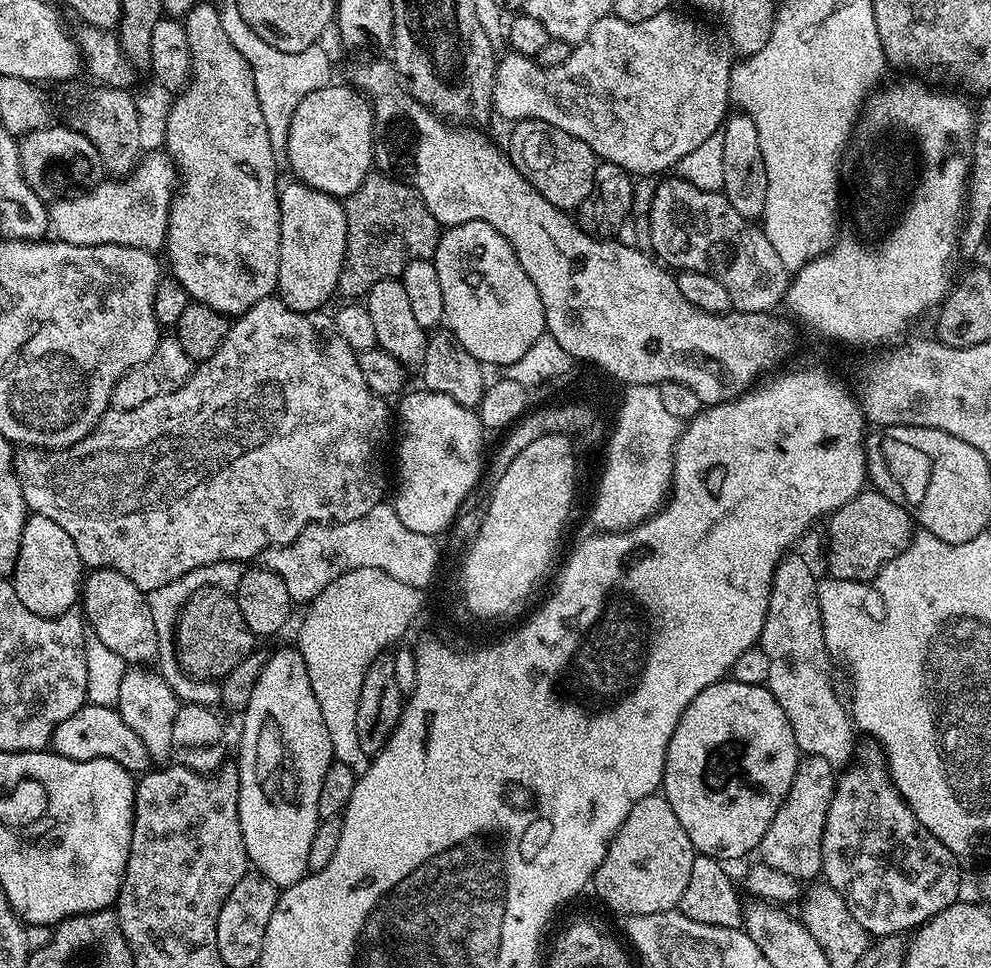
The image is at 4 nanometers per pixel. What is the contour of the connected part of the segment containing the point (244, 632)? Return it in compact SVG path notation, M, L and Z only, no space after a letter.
M196 588L188 596L188 601L180 608L180 617L176 620L176 656L180 664L192 676L216 676L223 678L242 662L257 647L257 637L252 635L246 618L238 606L235 595L224 588Z

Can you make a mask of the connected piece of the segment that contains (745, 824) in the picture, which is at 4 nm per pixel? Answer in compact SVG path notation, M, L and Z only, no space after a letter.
M725 678L706 686L706 690L702 690L702 694L698 694L698 698L694 698L694 702L690 702L690 706L686 706L686 710L670 738L670 746L666 750L662 794L670 802L674 814L678 814L678 822L682 822L682 830L686 830L697 853L701 856L712 856L721 862L729 862L728 860L736 860L739 856L746 855L747 852L755 853L759 849L766 830L774 822L774 814L778 814L778 810L794 782L794 774L798 770L801 759L802 753L800 747L796 745L794 730L771 690L763 684L747 685L733 678Z

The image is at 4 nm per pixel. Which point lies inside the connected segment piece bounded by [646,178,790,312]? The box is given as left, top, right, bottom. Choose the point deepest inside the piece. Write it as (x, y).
(695, 230)

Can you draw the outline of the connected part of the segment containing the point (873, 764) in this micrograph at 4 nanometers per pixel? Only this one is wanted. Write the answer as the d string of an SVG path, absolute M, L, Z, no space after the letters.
M875 743L872 744L866 745L861 750L860 761L857 764L852 764L845 772L841 771L839 773L836 789L830 802L830 810L826 814L826 830L822 834L822 858L824 859L822 876L826 883L847 902L850 914L854 914L858 926L865 928L869 937L879 938L911 933L930 918L934 918L942 910L946 910L950 905L957 903L961 899L960 864L956 861L959 860L957 853L951 852L945 844L938 842L938 838L934 838L934 834L930 834L923 828L918 822L918 818L908 809L907 802L896 789L891 771L886 767L886 757L883 751Z

